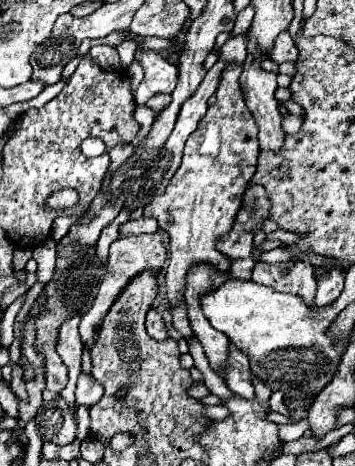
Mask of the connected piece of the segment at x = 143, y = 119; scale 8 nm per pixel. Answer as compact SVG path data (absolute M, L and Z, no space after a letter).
M137 105L137 109L135 109L135 119L137 119L137 123L141 125L141 131L139 131L139 135L137 135L131 143L137 143L137 141L141 141L141 139L147 135L147 129L149 129L151 123L153 123L153 109L147 107L147 105Z

